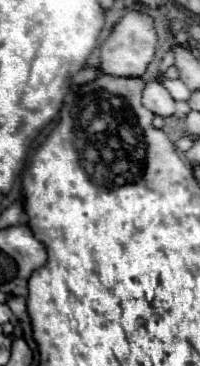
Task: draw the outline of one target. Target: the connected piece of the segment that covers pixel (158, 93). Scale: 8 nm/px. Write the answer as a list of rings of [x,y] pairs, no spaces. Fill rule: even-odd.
[[[150,82],[142,94],[144,106],[158,116],[172,116],[176,112],[176,100],[160,82]]]

